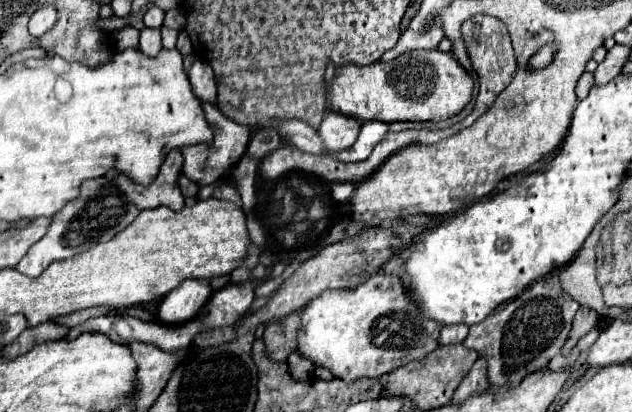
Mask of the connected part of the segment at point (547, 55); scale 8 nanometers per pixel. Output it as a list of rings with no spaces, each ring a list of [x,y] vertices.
[[[551,44],[545,46],[541,52],[537,52],[537,54],[531,58],[531,66],[541,68],[543,64],[547,64],[547,62],[551,60],[551,56],[553,56],[553,50],[555,50],[555,48],[551,48]]]

